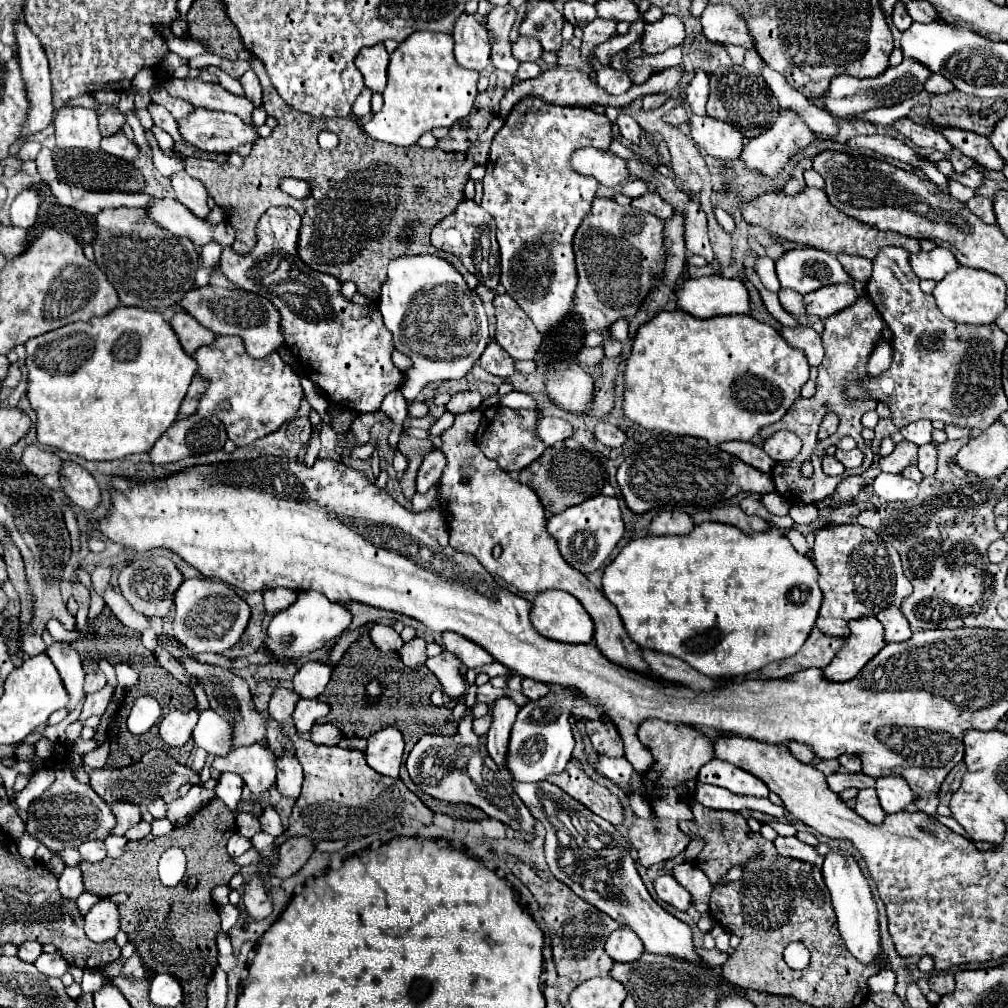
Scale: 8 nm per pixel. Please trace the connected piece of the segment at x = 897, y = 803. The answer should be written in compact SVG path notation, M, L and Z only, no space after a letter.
M897 775L877 777L875 789L877 789L879 801L881 801L881 807L885 813L903 811L913 801L913 795L911 795L907 781L903 777L897 777Z

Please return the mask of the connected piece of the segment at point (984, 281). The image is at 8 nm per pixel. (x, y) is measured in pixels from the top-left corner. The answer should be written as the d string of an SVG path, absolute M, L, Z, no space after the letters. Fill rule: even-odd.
M957 267L953 273L949 273L945 279L937 283L933 289L933 297L937 301L939 311L957 323L995 323L997 317L1007 309L1005 301L1005 283L1001 277L987 273L983 269L969 269L969 267Z

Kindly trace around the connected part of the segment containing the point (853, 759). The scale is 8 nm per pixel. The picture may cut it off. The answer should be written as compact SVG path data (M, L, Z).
M841 755L839 763L849 773L859 773L861 771L861 759L857 755Z

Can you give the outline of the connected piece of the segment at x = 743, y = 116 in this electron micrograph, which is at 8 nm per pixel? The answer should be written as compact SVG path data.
M721 65L711 73L707 115L735 125L743 137L753 139L773 125L773 121L779 115L779 103L763 77L751 75L741 65Z

